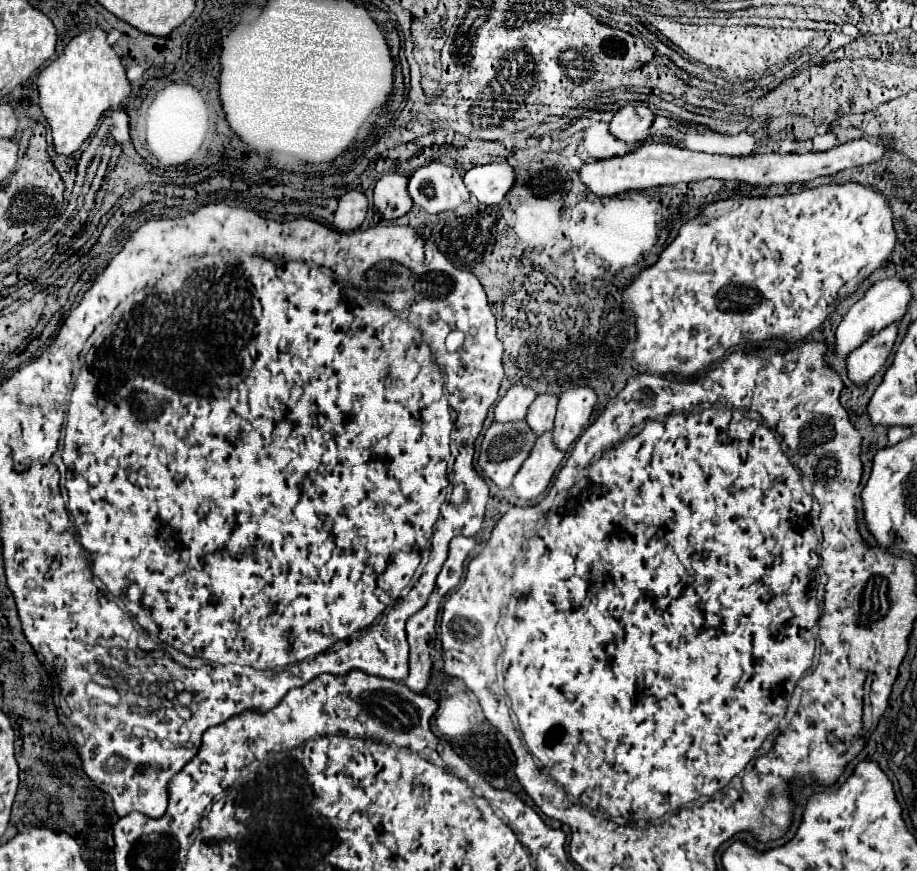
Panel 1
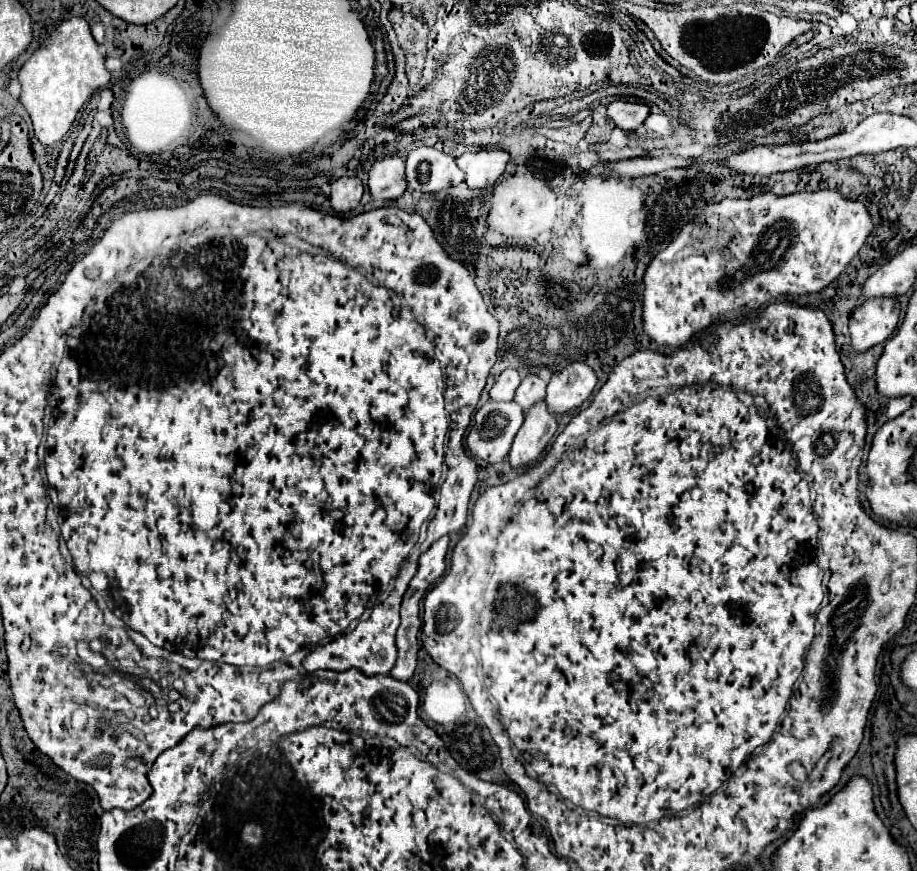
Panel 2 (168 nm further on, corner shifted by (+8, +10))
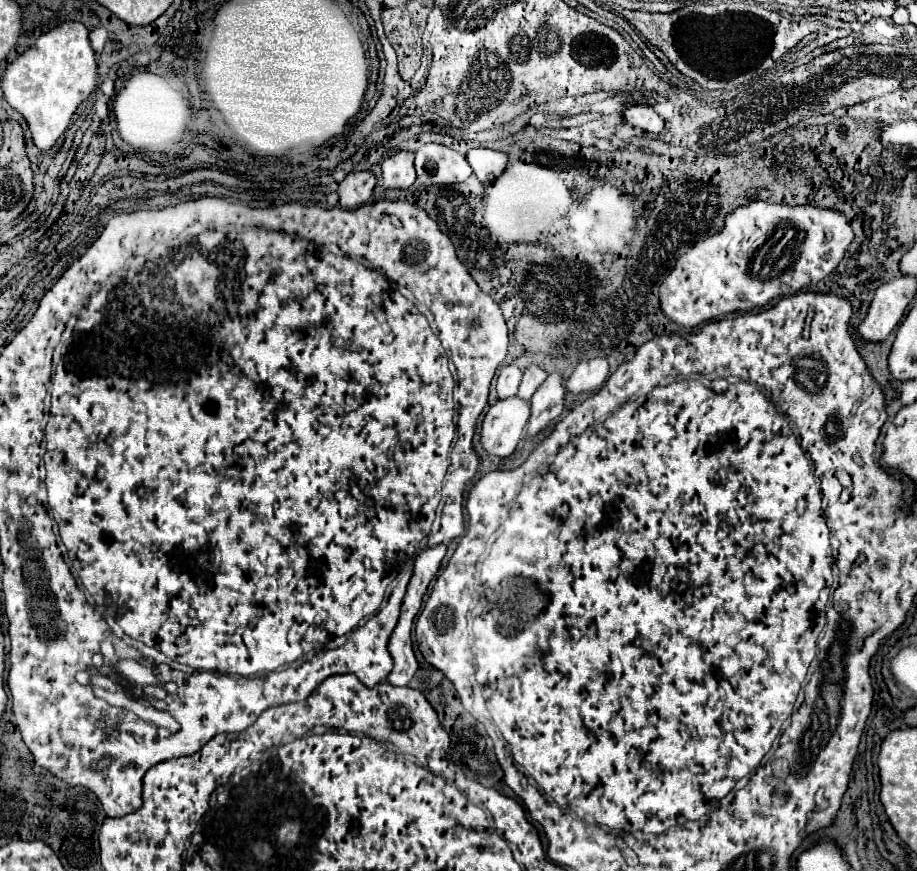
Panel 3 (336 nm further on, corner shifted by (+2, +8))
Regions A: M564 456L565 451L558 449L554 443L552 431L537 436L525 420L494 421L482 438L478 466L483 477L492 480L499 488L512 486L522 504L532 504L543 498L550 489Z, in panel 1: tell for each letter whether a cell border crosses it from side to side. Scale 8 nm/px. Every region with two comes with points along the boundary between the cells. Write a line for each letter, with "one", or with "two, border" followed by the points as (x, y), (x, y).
A: two, border (537, 436), (528, 455), (513, 477), (511, 485)

